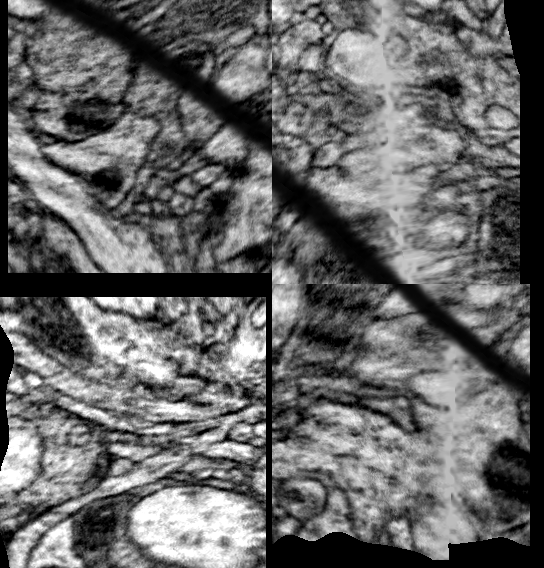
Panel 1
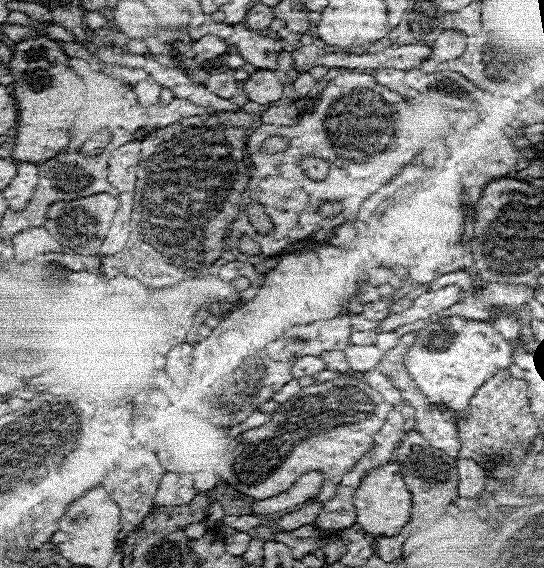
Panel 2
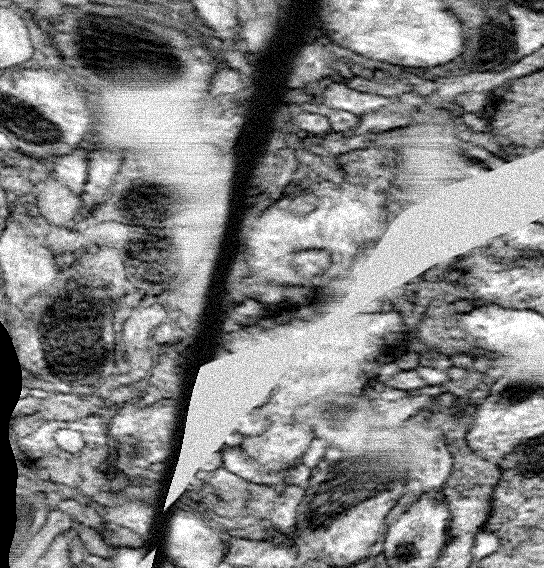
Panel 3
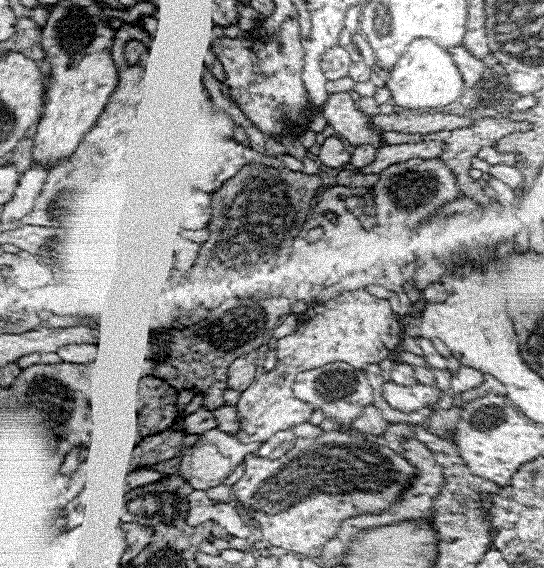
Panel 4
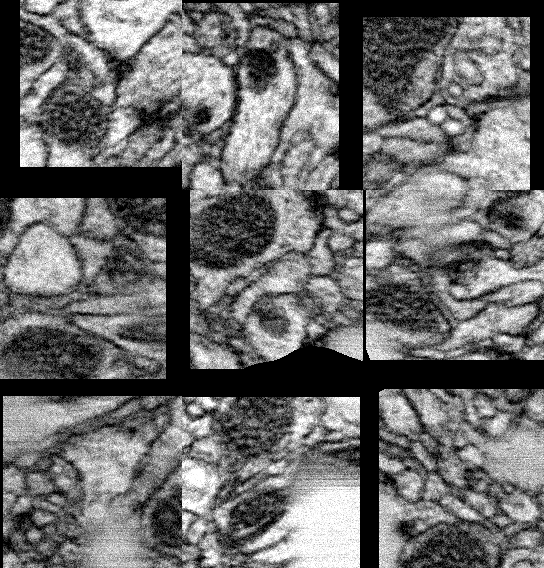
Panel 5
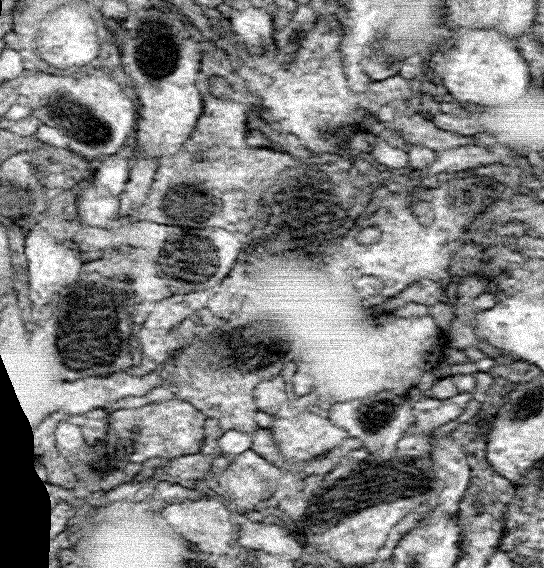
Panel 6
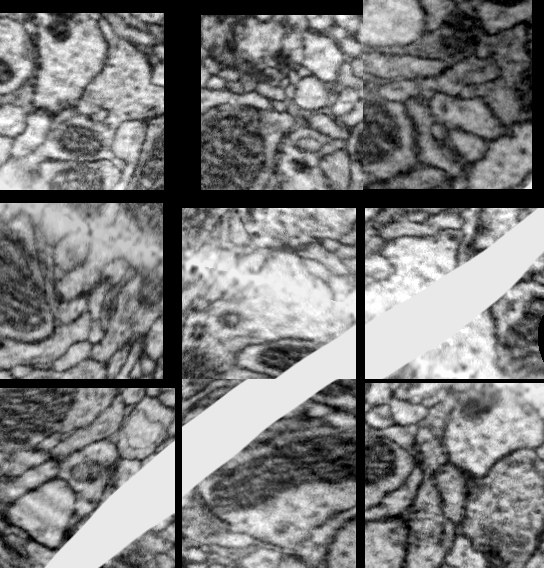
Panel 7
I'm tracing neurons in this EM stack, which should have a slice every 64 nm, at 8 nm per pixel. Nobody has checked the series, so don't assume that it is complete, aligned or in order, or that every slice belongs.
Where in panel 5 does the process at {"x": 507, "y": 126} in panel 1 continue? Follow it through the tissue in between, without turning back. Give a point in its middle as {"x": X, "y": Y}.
{"x": 226, "y": 239}

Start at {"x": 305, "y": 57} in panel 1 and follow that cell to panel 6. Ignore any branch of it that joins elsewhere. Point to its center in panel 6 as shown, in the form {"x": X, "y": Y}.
{"x": 269, "y": 539}

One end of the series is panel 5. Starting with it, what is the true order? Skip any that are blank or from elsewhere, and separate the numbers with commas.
5, 2, 7, 4, 6, 3, 1

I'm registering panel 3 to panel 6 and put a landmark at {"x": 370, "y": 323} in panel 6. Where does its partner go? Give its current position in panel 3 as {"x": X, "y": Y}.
{"x": 314, "y": 309}

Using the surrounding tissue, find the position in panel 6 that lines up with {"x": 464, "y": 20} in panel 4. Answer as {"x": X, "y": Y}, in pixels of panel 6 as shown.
{"x": 530, "y": 15}

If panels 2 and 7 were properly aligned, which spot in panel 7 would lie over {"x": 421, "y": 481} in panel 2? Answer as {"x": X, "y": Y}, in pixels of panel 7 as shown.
{"x": 418, "y": 549}

